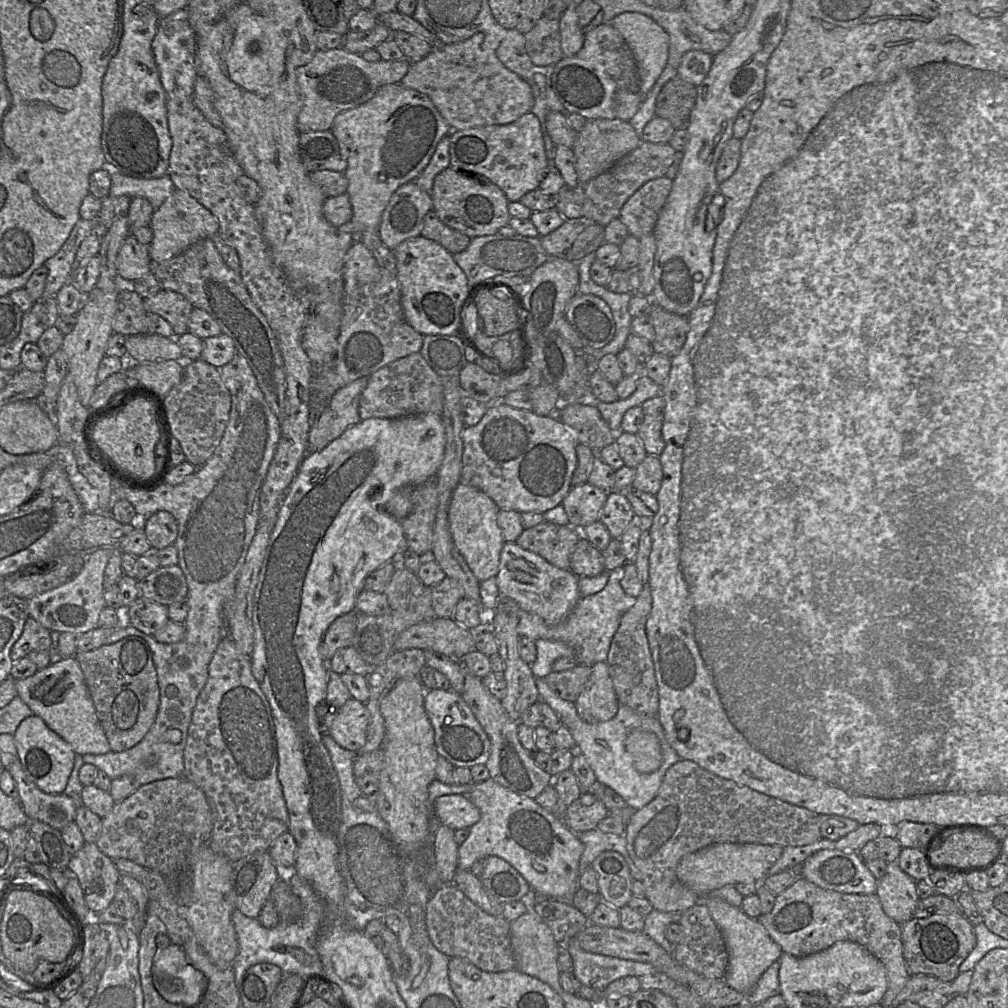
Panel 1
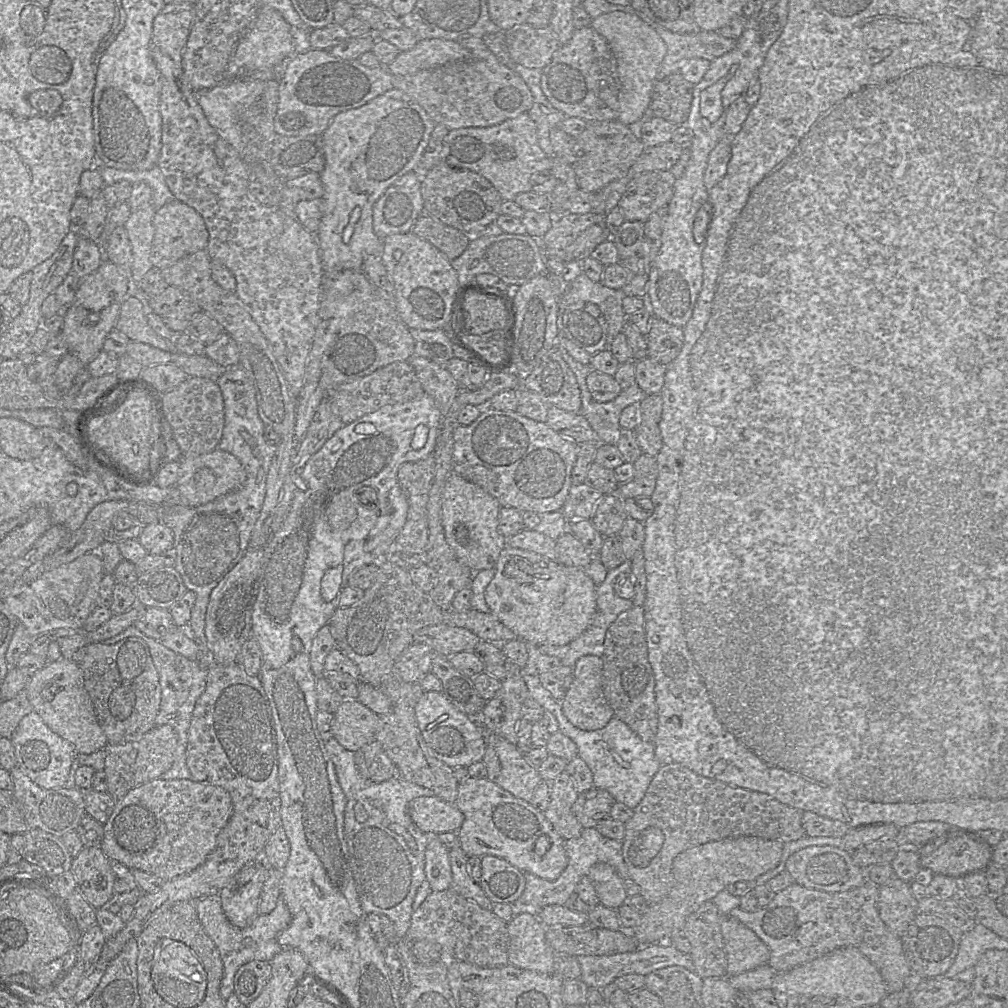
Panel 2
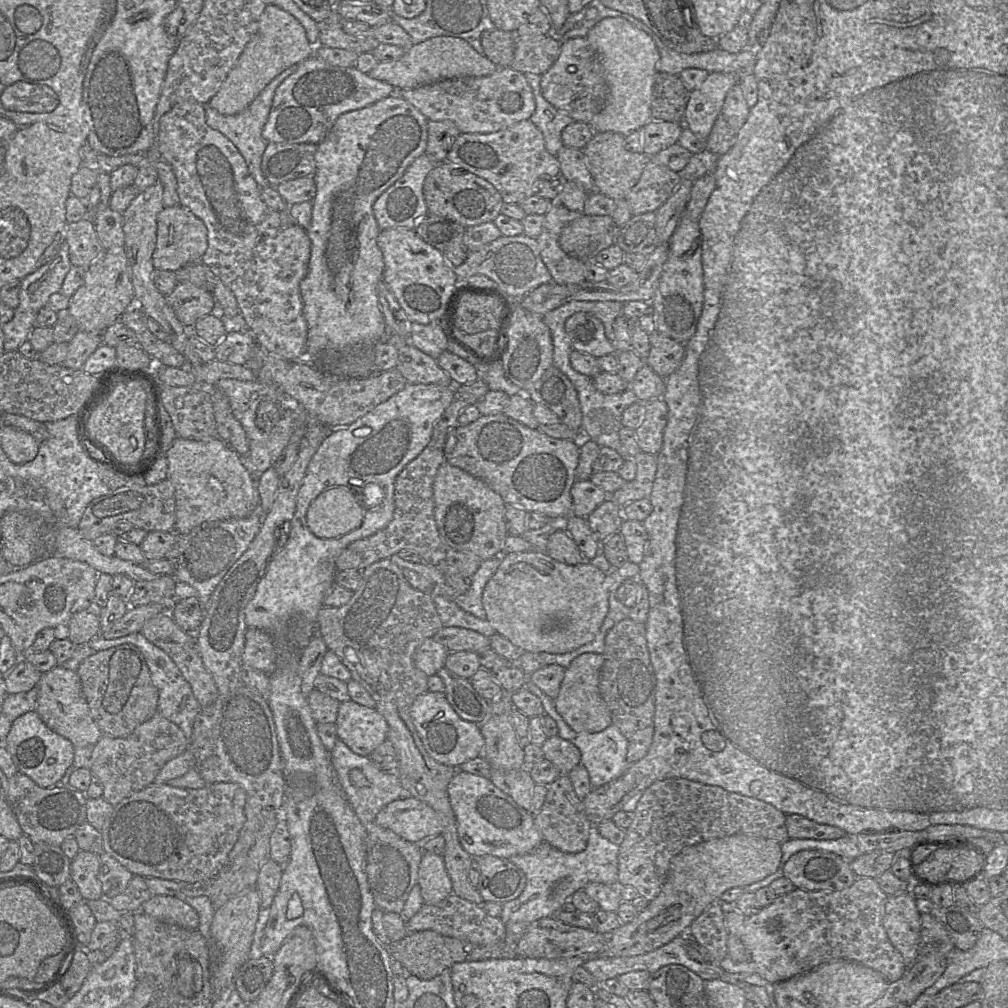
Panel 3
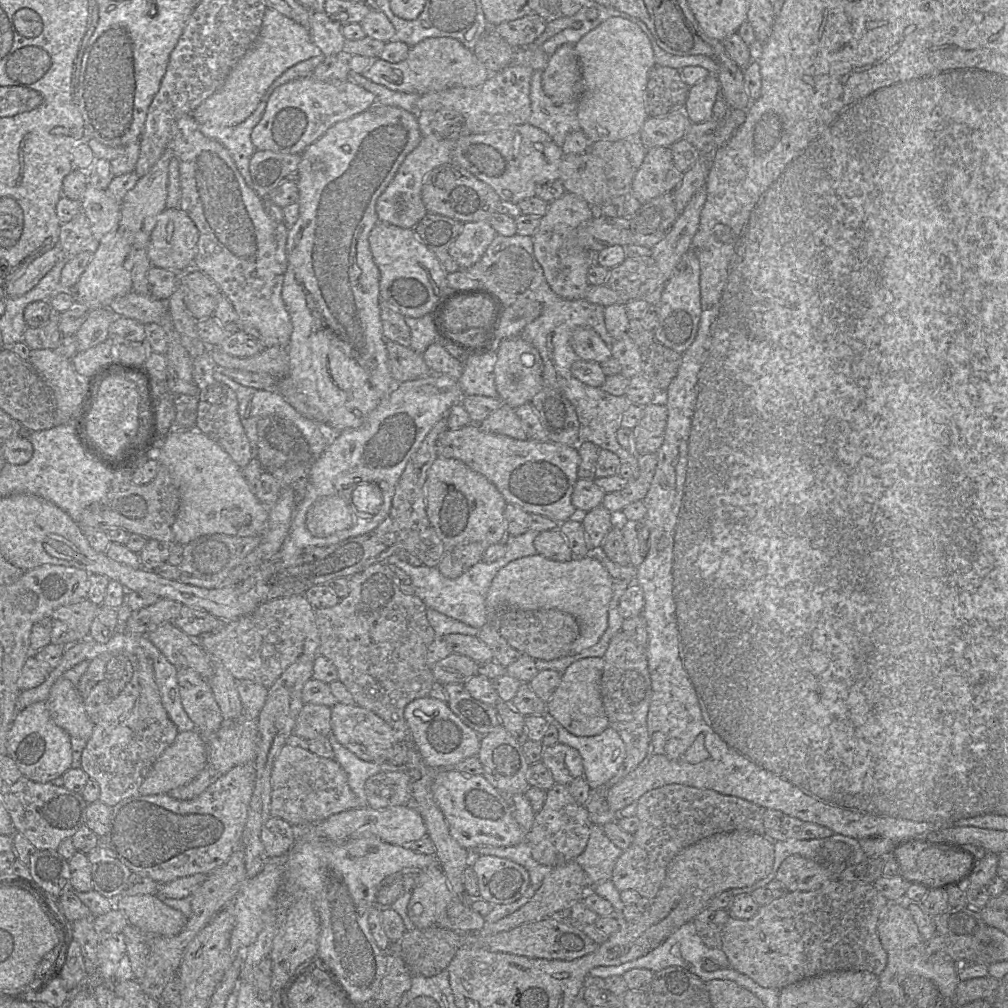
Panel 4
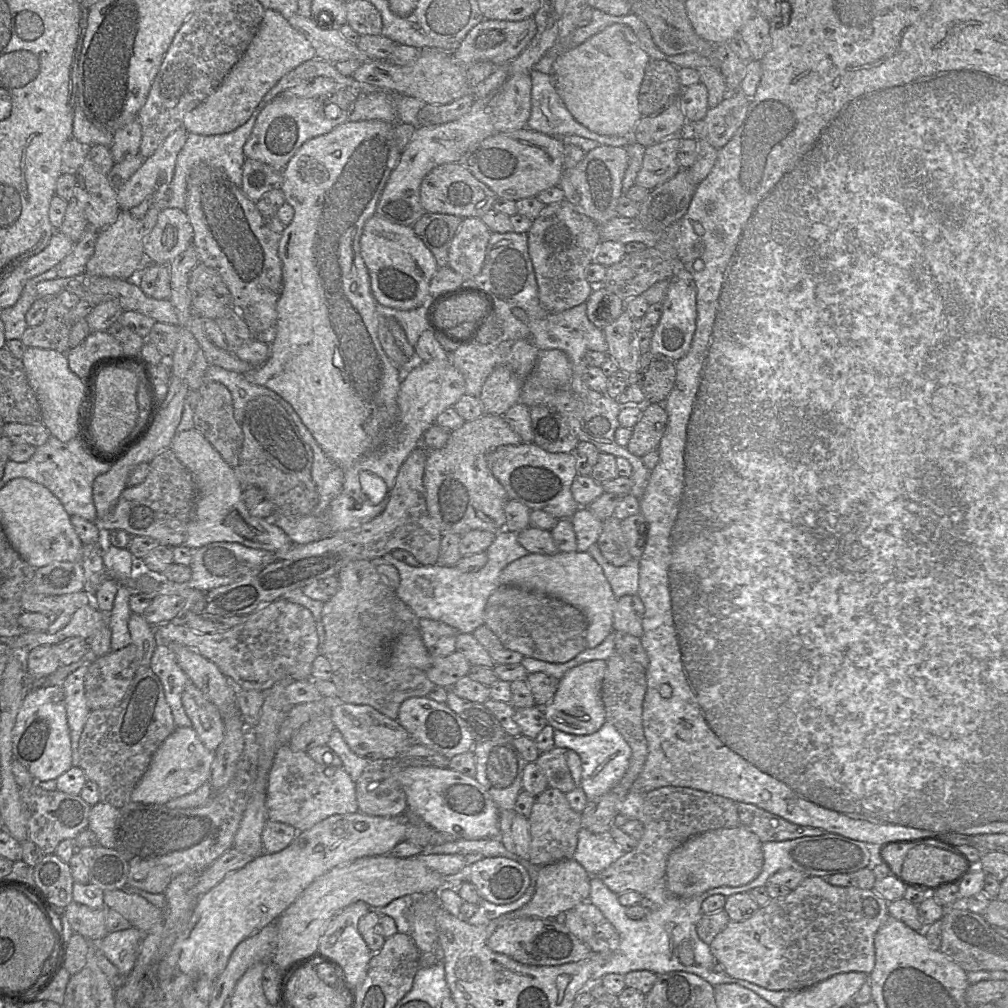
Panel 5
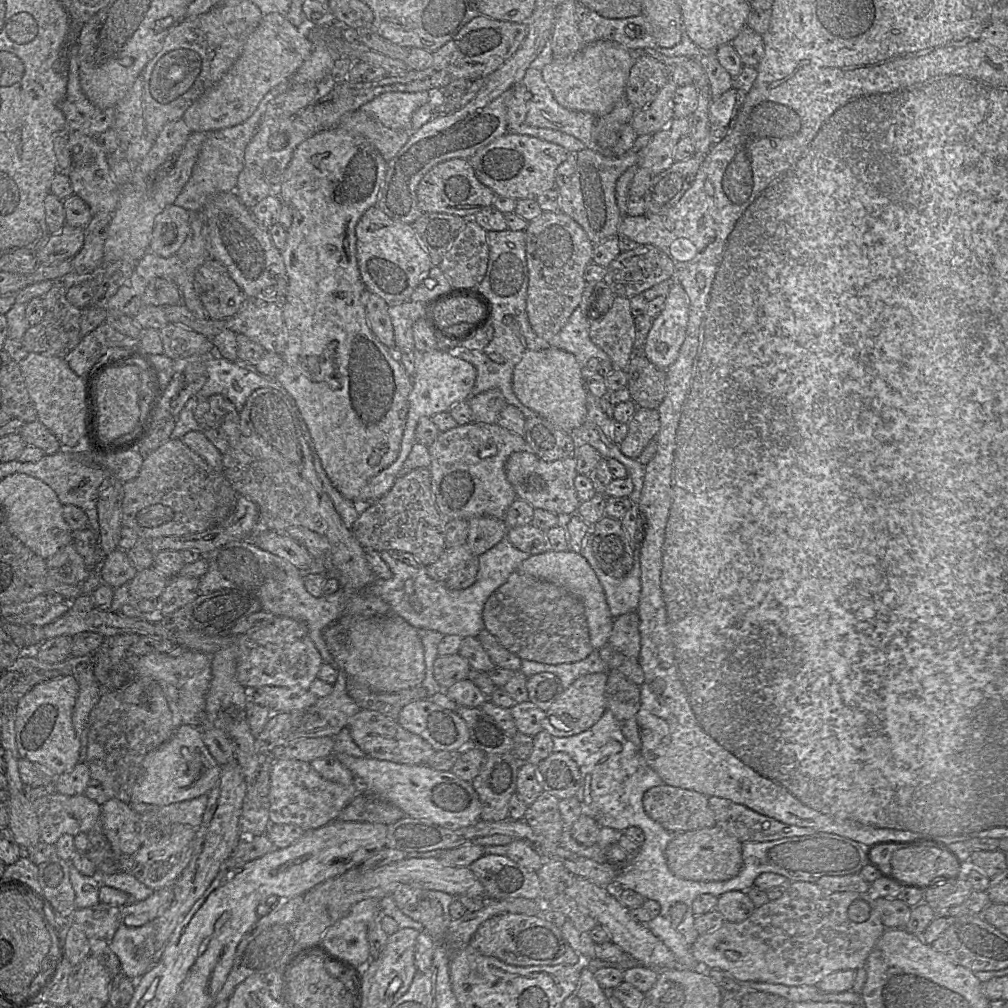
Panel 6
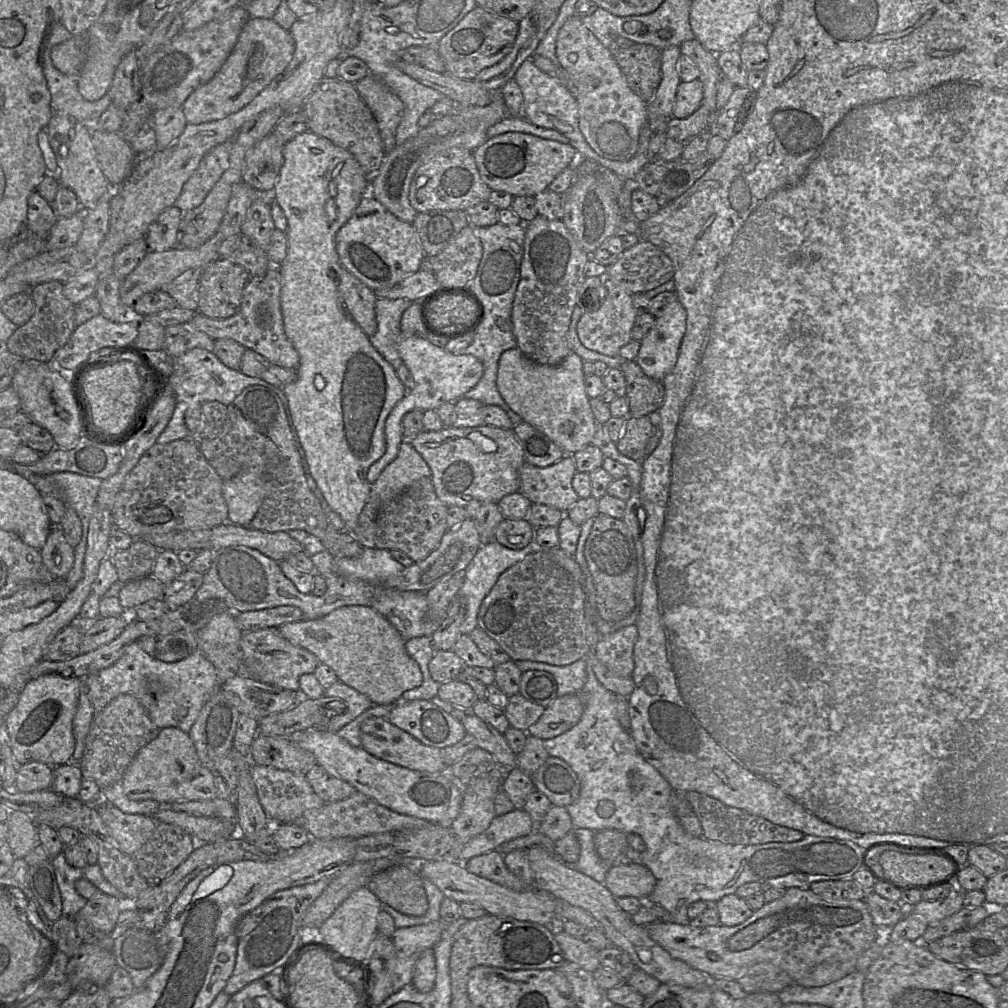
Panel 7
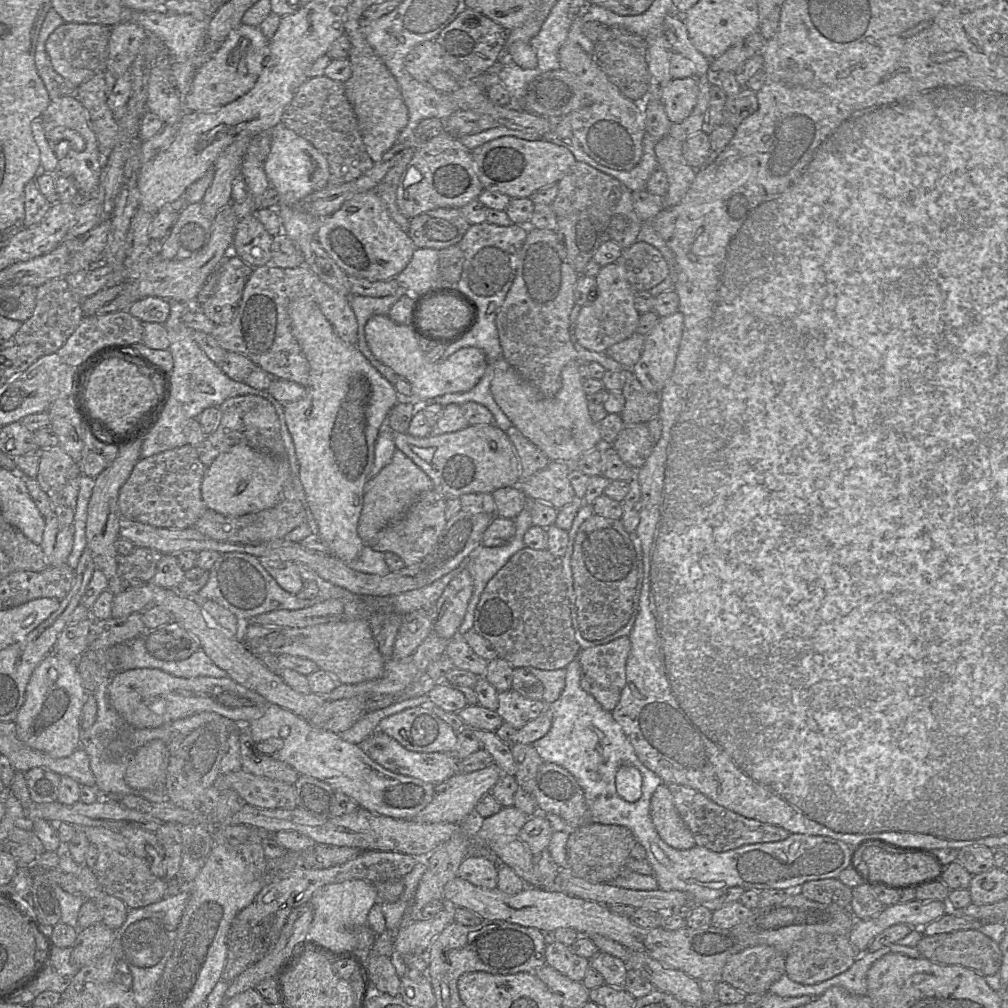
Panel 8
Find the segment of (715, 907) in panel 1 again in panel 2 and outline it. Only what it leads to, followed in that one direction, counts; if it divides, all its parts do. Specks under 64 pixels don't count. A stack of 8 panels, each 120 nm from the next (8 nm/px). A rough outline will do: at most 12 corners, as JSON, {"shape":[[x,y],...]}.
{"shape":[[722,915],[726,977],[768,963],[768,946]]}

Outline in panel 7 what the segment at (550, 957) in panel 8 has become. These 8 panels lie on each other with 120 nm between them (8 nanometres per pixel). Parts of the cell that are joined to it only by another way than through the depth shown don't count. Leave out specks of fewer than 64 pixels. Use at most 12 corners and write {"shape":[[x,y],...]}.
{"shape":[[563,930],[554,935],[566,962],[593,972],[598,951]]}

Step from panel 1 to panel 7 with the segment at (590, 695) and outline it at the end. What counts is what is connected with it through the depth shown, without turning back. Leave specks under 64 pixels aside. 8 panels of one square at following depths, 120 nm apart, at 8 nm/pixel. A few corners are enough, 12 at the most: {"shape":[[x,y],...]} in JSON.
{"shape":[[580,693],[544,707],[527,734],[542,740],[574,727],[583,711]]}

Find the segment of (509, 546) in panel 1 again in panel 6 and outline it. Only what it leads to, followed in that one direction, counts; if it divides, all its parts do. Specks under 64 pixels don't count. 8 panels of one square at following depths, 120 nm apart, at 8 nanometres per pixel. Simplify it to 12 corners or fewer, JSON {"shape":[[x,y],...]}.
{"shape":[[548,550],[518,566],[584,605],[590,643],[608,643],[614,618],[588,561]]}

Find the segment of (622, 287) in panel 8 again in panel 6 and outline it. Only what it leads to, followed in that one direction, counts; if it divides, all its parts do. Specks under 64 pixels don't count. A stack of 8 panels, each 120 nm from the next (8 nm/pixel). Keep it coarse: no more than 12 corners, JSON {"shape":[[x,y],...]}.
{"shape":[[630,298],[591,323],[591,341],[625,370],[634,355]]}

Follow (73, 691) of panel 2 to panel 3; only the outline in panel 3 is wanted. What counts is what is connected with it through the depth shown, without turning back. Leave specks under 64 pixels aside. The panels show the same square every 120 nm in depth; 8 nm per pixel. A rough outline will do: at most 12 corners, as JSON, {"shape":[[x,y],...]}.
{"shape":[[77,671],[42,674],[36,711],[74,748],[104,735]]}

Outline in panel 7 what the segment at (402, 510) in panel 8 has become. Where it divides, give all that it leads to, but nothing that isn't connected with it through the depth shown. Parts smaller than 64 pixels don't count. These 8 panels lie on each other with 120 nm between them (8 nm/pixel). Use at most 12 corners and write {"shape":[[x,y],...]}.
{"shape":[[408,442],[371,484],[357,525],[367,525],[430,468]]}

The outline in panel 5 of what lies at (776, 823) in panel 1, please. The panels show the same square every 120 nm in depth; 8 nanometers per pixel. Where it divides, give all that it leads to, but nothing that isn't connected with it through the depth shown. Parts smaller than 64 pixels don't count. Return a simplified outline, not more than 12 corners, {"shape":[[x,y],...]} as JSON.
{"shape":[[686,787],[643,797],[643,833],[597,876],[643,895],[671,852],[740,825],[737,804]]}

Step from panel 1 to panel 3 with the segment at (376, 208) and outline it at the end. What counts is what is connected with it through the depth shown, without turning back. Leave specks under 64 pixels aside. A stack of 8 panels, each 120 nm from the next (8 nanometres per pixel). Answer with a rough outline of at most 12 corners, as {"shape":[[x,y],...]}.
{"shape":[[399,94],[317,144],[306,360],[387,336],[376,197],[424,153]]}

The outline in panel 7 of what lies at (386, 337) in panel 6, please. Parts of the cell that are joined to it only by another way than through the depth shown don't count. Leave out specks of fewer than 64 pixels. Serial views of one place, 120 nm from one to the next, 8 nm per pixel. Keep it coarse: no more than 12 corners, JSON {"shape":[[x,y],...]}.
{"shape":[[334,265],[348,315],[369,337],[377,331],[376,294]]}

